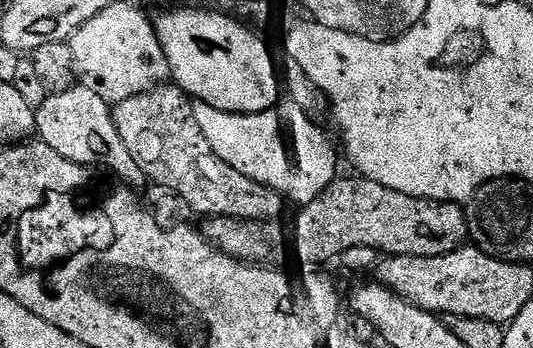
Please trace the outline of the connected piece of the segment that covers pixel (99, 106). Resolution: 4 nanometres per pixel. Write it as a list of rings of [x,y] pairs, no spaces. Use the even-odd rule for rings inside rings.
[[[78,83],[60,92],[49,93],[42,106],[36,110],[36,129],[39,139],[54,149],[60,156],[78,163],[82,167],[91,166],[104,160],[105,164],[130,188],[146,186],[147,178],[138,167],[137,161],[127,151],[122,136],[114,124],[111,105],[85,85]]]

